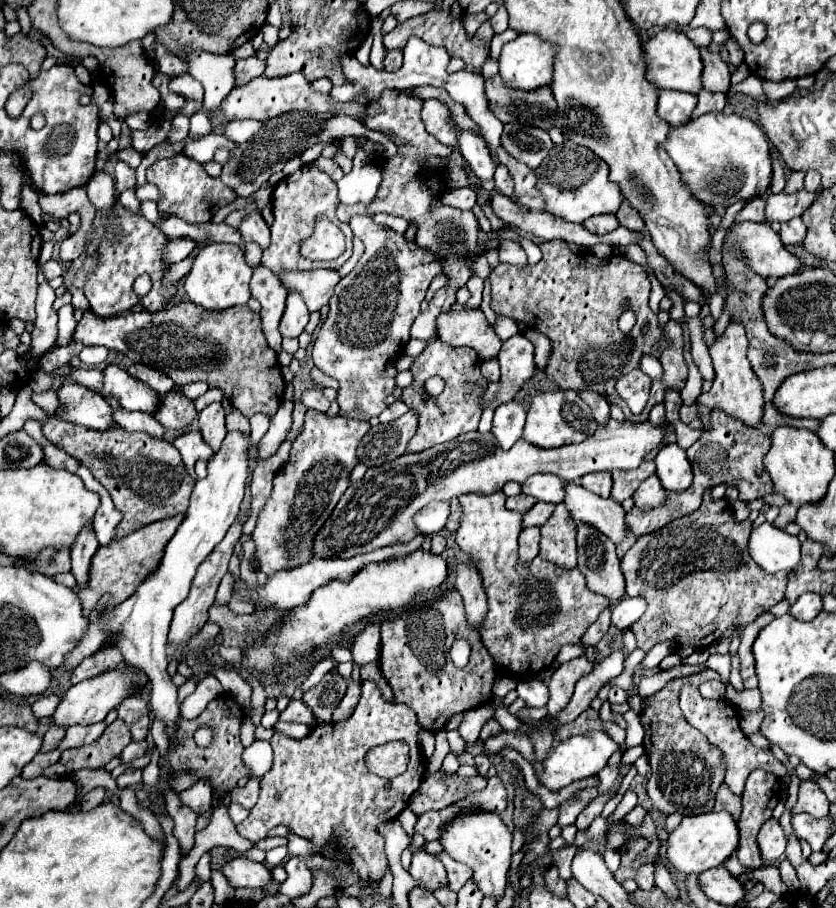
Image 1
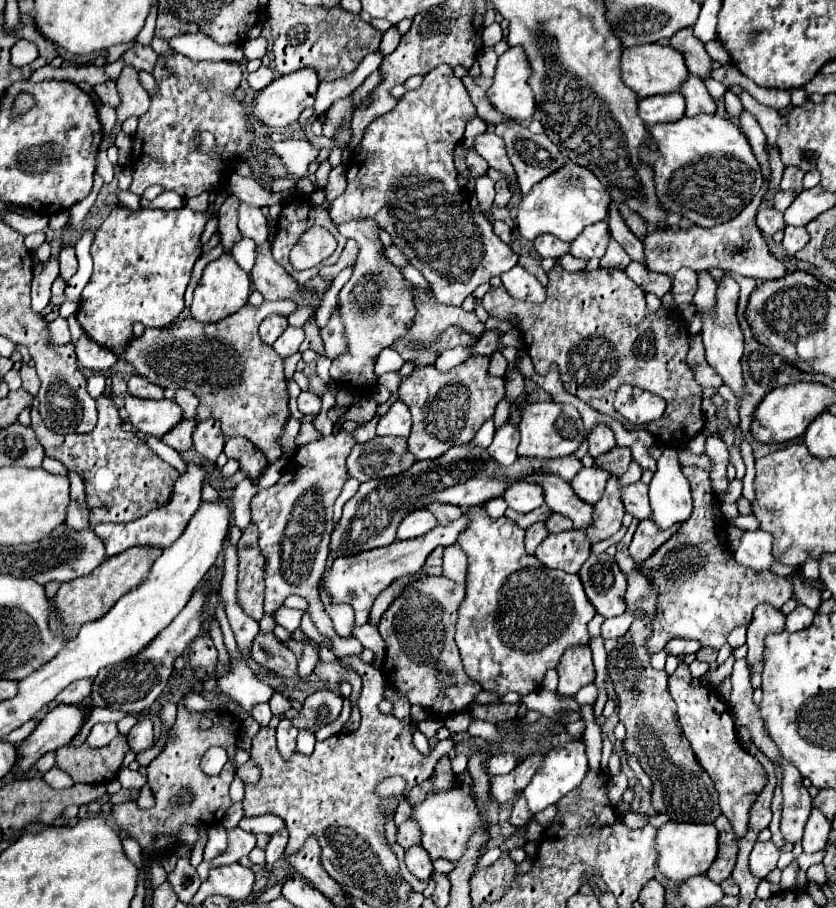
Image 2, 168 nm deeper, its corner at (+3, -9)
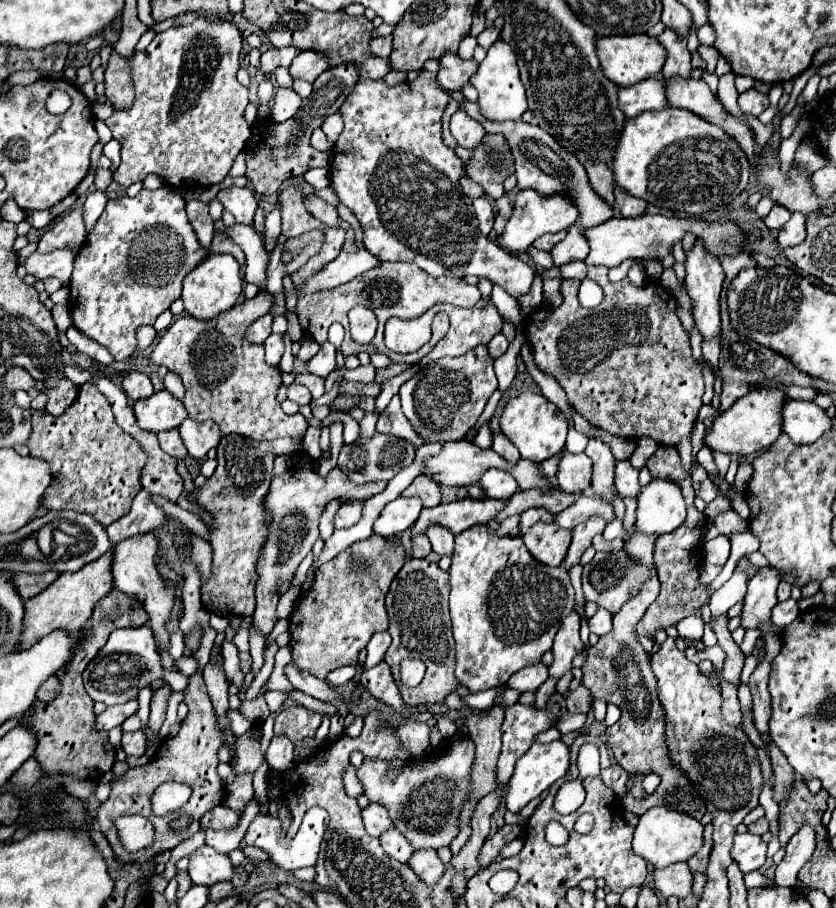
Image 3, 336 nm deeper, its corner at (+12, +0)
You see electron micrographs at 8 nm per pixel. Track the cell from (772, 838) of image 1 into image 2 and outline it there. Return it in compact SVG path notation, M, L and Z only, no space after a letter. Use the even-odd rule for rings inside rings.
M772 841L756 843L752 853L750 853L750 871L758 879L764 879L770 871L776 869L778 857L780 857L780 851L778 851L778 847Z

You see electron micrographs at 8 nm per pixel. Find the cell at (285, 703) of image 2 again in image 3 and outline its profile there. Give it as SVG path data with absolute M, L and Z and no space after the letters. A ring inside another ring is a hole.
M258 696L253 701L245 700L239 707L239 712L253 724L261 724L270 715L270 710L264 696ZM261 720L261 721L254 721Z

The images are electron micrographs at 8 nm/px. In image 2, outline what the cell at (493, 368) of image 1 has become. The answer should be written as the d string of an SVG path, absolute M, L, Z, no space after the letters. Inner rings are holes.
M496 351L494 355L492 355L492 359L490 359L490 367L488 367L488 371L490 371L490 375L498 375L498 377L502 377L504 375L504 371L506 371L506 359L504 359L504 355L500 353L500 351Z

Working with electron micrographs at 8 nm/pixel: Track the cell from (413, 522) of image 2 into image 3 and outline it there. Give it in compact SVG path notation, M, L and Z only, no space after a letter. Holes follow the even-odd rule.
M399 496L381 510L379 518L373 524L373 532L381 534L385 538L399 536L401 532L405 532L407 528L411 528L415 524L415 520L419 518L421 508L423 506L421 506L419 498Z

